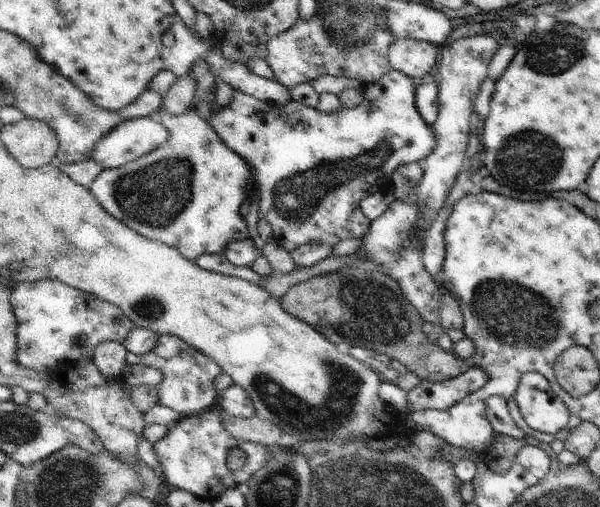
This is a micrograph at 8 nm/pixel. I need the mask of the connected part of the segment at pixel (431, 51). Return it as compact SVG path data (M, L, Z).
M398 38L389 47L391 69L401 71L412 79L434 72L439 56L439 46L426 40Z

